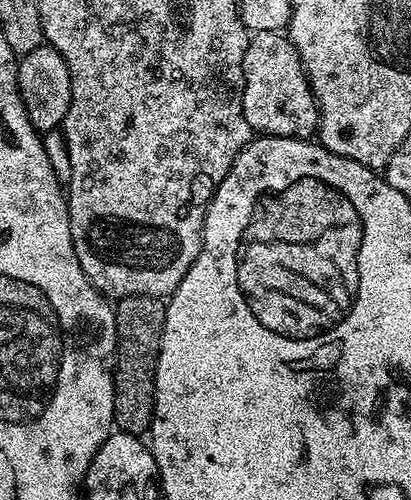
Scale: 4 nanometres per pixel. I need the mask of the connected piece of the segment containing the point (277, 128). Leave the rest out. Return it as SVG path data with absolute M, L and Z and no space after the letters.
M253 32L244 55L244 117L253 133L295 140L309 139L317 131L320 112L308 85L302 62L287 35Z

